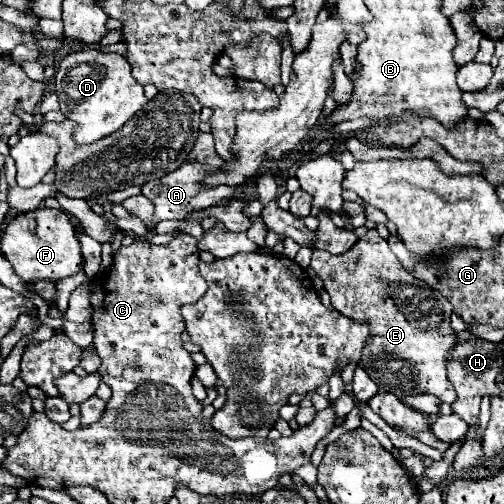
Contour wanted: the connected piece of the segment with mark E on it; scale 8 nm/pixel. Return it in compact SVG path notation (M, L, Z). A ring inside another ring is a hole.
M368 230L352 250L340 256L314 250L310 266L322 278L324 290L330 294L332 306L340 314L370 324L372 344L364 348L360 366L376 380L382 392L402 394L400 400L404 400L404 394L434 394L448 404L456 400L456 390L446 376L446 362L458 342L450 326L452 306L442 294L424 286L404 270L388 248L388 242L382 240L376 230ZM392 284L408 284L412 292L388 290ZM396 358L404 362L396 362Z

